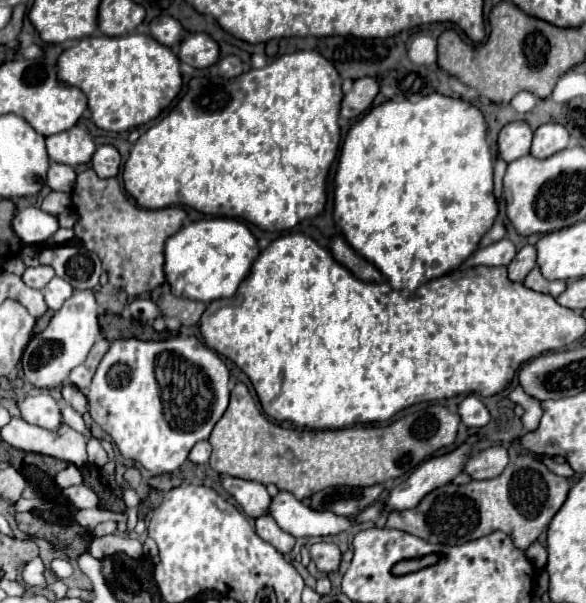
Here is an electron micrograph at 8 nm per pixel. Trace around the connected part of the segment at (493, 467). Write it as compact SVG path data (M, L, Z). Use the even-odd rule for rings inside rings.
M495 445L495 447L489 447L485 451L475 453L465 463L465 471L473 479L491 479L491 477L501 475L501 471L507 467L507 463L509 463L507 449L501 445Z

